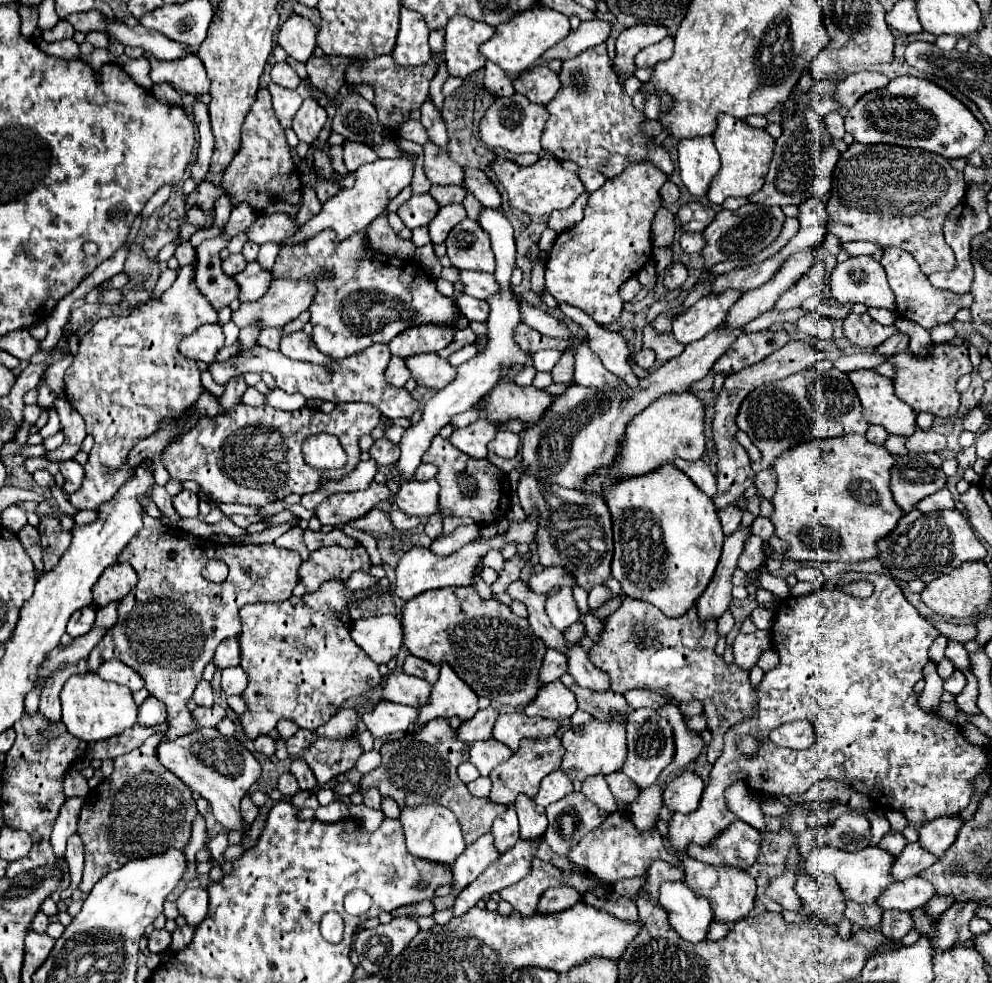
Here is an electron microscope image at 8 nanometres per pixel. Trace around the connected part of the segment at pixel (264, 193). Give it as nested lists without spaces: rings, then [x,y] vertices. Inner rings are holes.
[[[267,89],[257,91],[257,99],[241,127],[241,149],[225,169],[221,187],[233,195],[233,205],[247,201],[259,213],[281,211],[295,217],[301,207],[301,181],[297,167],[291,159],[285,133],[271,107],[271,93]]]

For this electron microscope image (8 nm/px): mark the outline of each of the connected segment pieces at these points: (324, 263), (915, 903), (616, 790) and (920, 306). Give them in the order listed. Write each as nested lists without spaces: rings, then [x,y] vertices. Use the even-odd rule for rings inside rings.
[[[325,229],[299,245],[281,245],[271,269],[276,279],[315,277],[317,293],[309,309],[313,341],[317,349],[331,359],[355,355],[373,343],[389,343],[415,325],[449,325],[455,331],[469,327],[469,319],[449,297],[437,291],[435,279],[431,279],[419,263],[415,265],[397,255],[373,251],[367,245],[367,231],[355,233],[341,243],[333,241],[335,233]],[[379,257],[383,257],[383,261],[379,261]],[[325,272],[331,275],[323,277]]]
[[[909,877],[905,881],[897,881],[881,893],[877,905],[881,909],[899,909],[899,911],[913,911],[923,907],[935,895],[933,885],[923,877]]]
[[[615,771],[615,773],[607,775],[605,779],[607,779],[609,789],[611,789],[611,793],[615,795],[615,799],[633,803],[633,801],[639,797],[639,789],[629,781],[629,777],[625,777],[625,773]]]
[[[885,247],[883,257],[881,257],[881,265],[885,267],[889,285],[891,285],[893,293],[895,293],[895,297],[897,297],[897,315],[919,323],[927,331],[931,331],[939,323],[953,321],[955,313],[959,309],[969,309],[971,303],[973,303],[973,297],[969,293],[957,295],[957,293],[951,293],[951,291],[929,285],[929,279],[919,269],[917,261],[913,261],[913,257],[909,253],[905,253],[903,249],[899,249],[899,247]]]

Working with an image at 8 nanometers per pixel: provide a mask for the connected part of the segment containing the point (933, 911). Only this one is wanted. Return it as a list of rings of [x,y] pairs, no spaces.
[[[933,897],[933,899],[929,901],[929,905],[925,905],[925,909],[927,909],[927,913],[935,919],[935,917],[939,917],[943,911],[947,911],[953,903],[955,903],[955,901],[953,901],[951,897]]]

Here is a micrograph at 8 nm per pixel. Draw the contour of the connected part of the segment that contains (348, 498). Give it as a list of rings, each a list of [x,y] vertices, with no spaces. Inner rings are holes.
[[[371,483],[363,491],[353,491],[353,493],[337,493],[331,495],[327,501],[323,501],[317,509],[315,515],[321,521],[321,525],[331,525],[331,527],[343,527],[349,521],[363,517],[369,513],[375,505],[383,503],[389,499],[389,489],[385,483]]]

